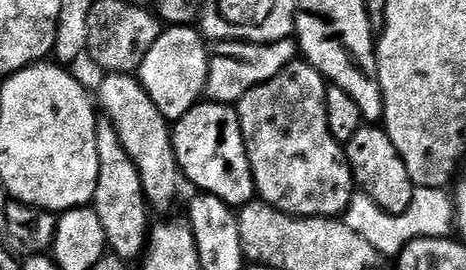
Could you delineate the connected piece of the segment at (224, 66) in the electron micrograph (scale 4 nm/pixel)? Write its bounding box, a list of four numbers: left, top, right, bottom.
[205,37,299,104]

